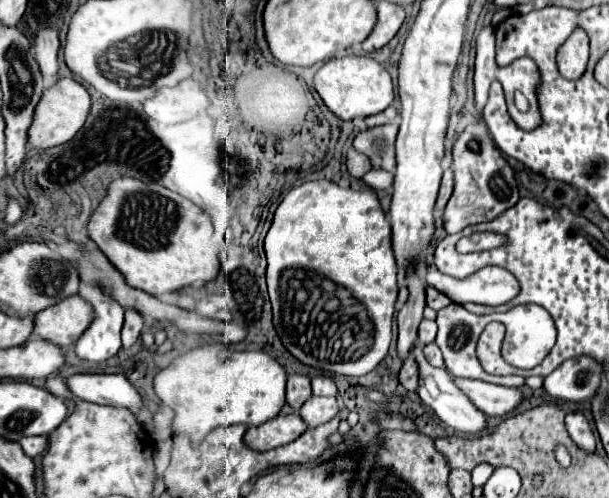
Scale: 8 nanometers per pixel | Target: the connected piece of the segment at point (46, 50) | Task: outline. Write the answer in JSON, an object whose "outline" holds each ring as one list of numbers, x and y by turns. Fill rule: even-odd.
{"outline":[[40,28,34,38,34,52,36,62,40,64,40,70,44,76,56,76,58,72,58,32,56,28]]}

